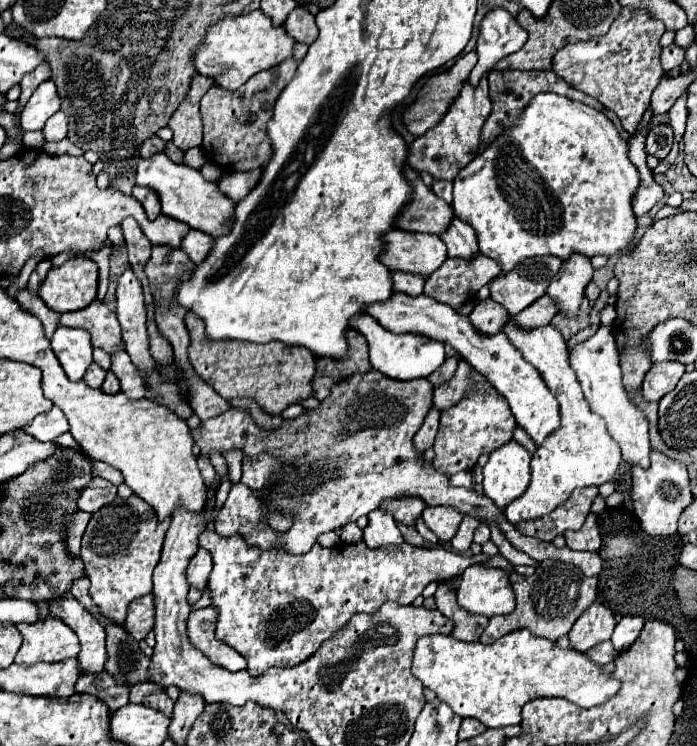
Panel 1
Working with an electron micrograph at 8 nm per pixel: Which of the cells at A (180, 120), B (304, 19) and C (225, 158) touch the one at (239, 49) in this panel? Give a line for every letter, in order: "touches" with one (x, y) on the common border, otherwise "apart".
A: touches (207, 76)
B: touches (289, 34)
C: touches (250, 76)

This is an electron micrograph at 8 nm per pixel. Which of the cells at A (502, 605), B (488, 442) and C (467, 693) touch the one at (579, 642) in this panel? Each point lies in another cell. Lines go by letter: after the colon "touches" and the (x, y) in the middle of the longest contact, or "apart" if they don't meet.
A: apart
B: apart
C: touches (578, 650)

